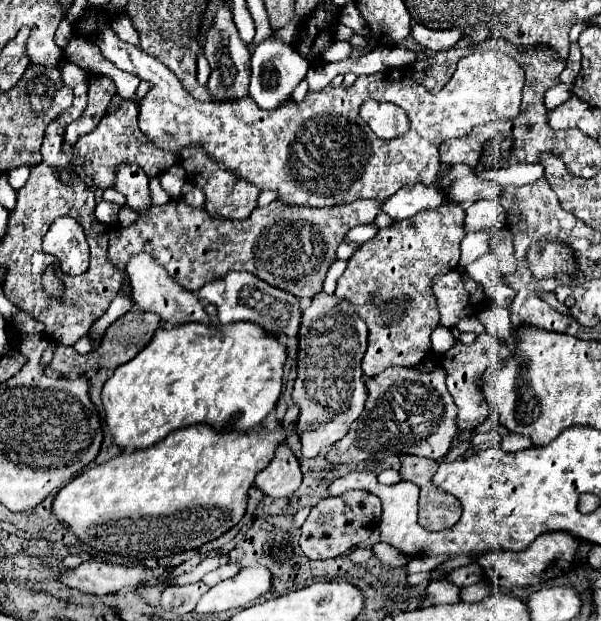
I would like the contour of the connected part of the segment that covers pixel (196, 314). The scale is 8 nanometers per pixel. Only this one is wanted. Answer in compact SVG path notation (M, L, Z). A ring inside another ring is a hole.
M149 253L133 255L125 265L125 273L129 275L129 283L133 287L133 299L135 299L135 305L139 309L161 315L161 319L167 325L177 325L177 323L181 325L181 323L191 323L191 321L211 323L209 315L203 311L195 293L183 289Z

